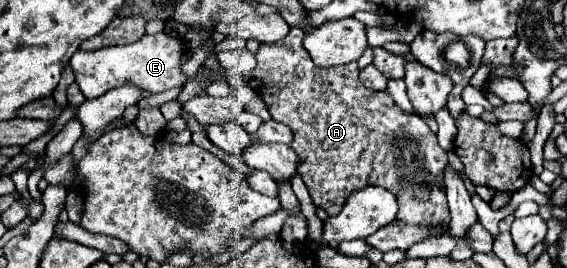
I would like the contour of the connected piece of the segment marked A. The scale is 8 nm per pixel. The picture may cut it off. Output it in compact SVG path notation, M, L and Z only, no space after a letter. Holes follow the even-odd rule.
M293 27L285 39L277 43L261 45L259 51L255 53L257 65L247 77L225 67L221 67L221 71L215 71L203 65L207 81L223 79L229 87L237 87L239 81L245 81L249 83L251 89L261 93L261 99L265 101L271 117L293 129L295 141L291 147L299 155L301 179L305 181L313 203L317 207L323 207L329 213L329 217L335 217L343 209L347 197L353 191L363 189L367 185L379 185L393 191L393 195L397 197L397 203L399 203L399 211L395 217L397 221L431 227L443 233L449 225L449 209L447 209L447 197L443 187L447 153L439 147L435 133L419 115L403 113L397 107L397 103L393 103L393 97L387 91L381 93L381 91L369 91L367 87L361 87L357 63L331 67L329 71L321 71L319 67L313 67L313 61L309 59L309 55L305 55L305 49L301 47L303 37L305 37L305 31L299 27ZM435 187L441 189L441 211L429 211L427 209L429 203L425 203L427 193L431 193Z

